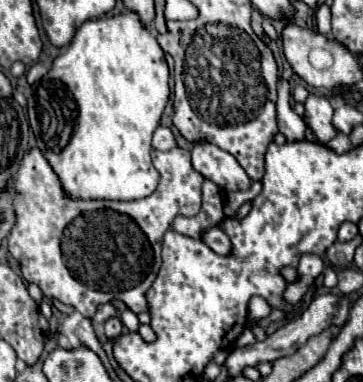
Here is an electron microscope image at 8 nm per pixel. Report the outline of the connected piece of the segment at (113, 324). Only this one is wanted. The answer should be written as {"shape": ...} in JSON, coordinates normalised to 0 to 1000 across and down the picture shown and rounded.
{"shape":[[[298,835],[292,846],[287,846],[287,872],[292,872],[292,882],[298,887],[320,887],[320,882],[331,882],[336,877],[336,840],[331,835]]]}

